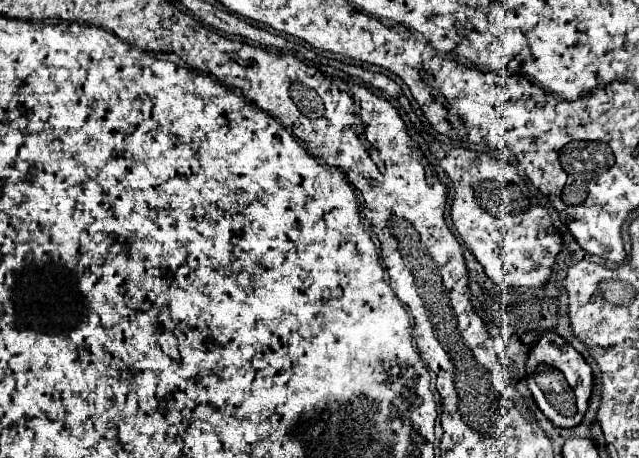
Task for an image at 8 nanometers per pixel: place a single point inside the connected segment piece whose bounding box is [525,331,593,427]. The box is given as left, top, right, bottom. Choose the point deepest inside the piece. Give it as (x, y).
(551, 348)

